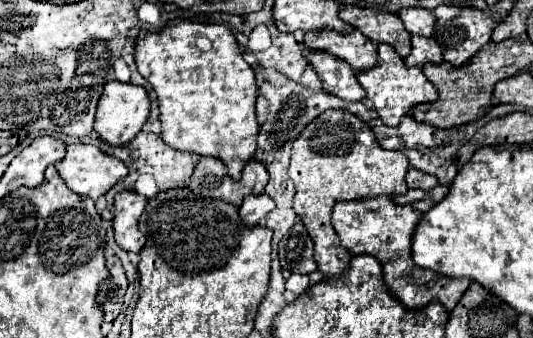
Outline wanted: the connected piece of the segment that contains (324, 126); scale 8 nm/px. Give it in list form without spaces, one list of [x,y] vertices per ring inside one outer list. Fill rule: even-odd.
[[[332,109],[316,117],[292,143],[288,175],[296,185],[294,211],[314,241],[314,261],[326,279],[344,275],[352,259],[350,251],[340,245],[340,239],[330,223],[334,203],[360,201],[366,197],[374,199],[378,195],[406,195],[408,167],[410,163],[404,153],[382,149],[364,121],[340,109]]]

